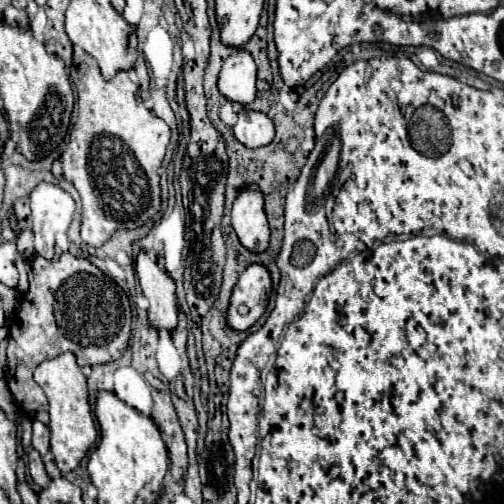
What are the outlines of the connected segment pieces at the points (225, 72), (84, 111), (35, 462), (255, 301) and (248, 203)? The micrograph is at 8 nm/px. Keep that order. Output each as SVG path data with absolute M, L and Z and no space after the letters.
M237 50L231 54L219 72L219 92L229 102L237 104L251 104L255 100L255 80L257 80L257 66L249 52Z
M73 44L71 80L77 88L77 122L69 128L67 146L61 154L63 176L77 188L83 212L81 212L81 238L89 246L97 248L109 240L119 228L143 226L161 208L159 198L159 168L169 144L169 126L159 120L151 110L143 106L137 86L129 80L127 72L119 72L113 80L105 80L99 72L95 58Z
M35 448L27 450L27 462L29 462L29 474L35 480L35 484L41 486L41 488L45 488L47 486L47 474L45 474L41 456L39 456L39 452Z
M247 266L231 294L227 308L227 326L235 332L249 330L265 312L271 294L271 276L265 266Z
M257 186L241 188L231 210L231 224L239 236L239 242L255 254L261 254L269 246L269 224L263 212L263 194Z

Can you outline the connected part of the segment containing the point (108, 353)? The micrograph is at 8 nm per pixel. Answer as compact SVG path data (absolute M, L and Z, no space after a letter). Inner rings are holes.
M69 250L61 254L57 262L49 262L41 256L33 258L29 262L29 292L23 296L23 304L19 306L17 314L11 320L9 328L9 346L7 346L7 386L23 414L27 414L33 420L49 422L47 414L47 398L45 392L35 384L33 370L39 362L47 358L55 358L63 352L73 352L77 356L79 366L97 366L117 360L129 342L129 324L131 324L131 308L125 292L109 278L105 276L95 264L91 264L87 258L73 256Z

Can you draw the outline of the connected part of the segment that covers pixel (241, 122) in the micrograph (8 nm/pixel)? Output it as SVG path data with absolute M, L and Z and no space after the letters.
M249 110L237 116L233 134L247 148L261 148L273 142L275 128L273 128L273 122L263 112Z

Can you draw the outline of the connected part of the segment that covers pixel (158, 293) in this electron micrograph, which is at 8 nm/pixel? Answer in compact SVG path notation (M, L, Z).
M139 250L137 260L135 260L135 272L141 284L141 290L145 298L149 300L149 324L159 328L163 326L165 330L173 330L177 326L177 302L175 302L175 280L171 278L169 272L163 270L161 262L155 258L155 254L147 250Z

